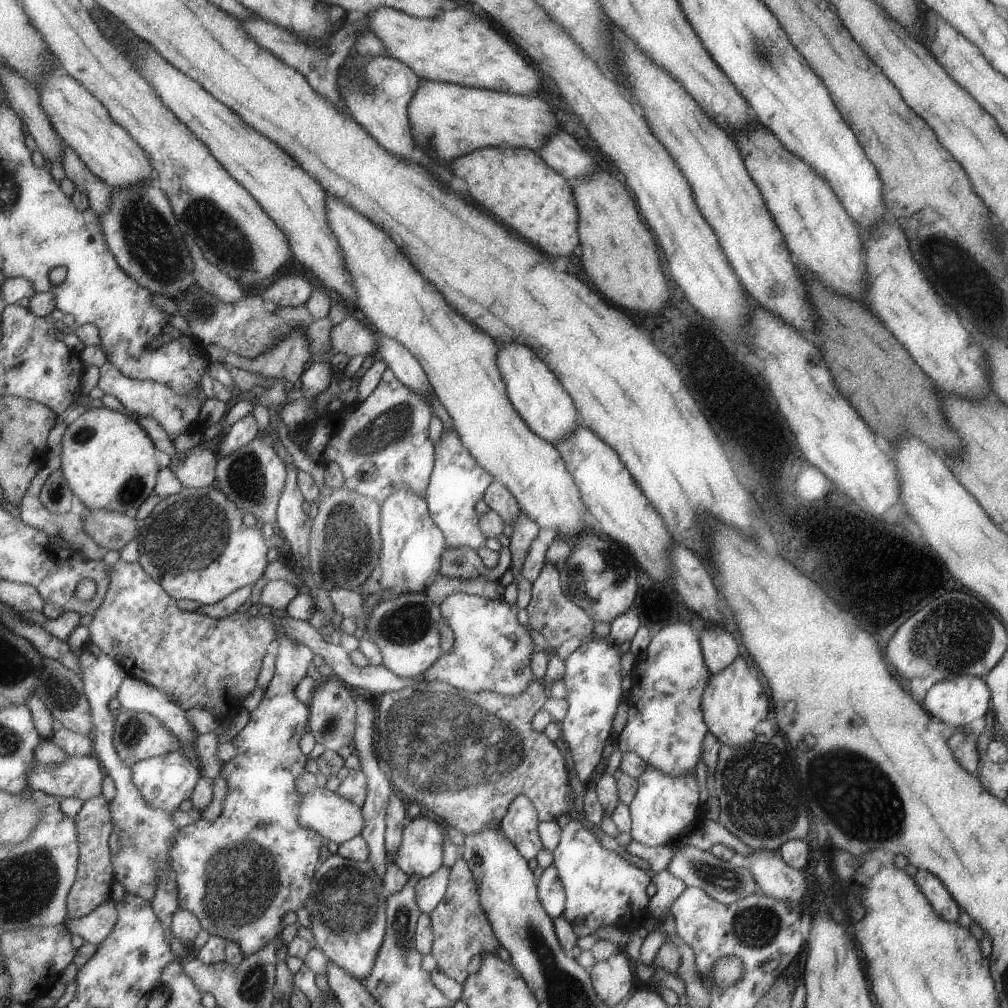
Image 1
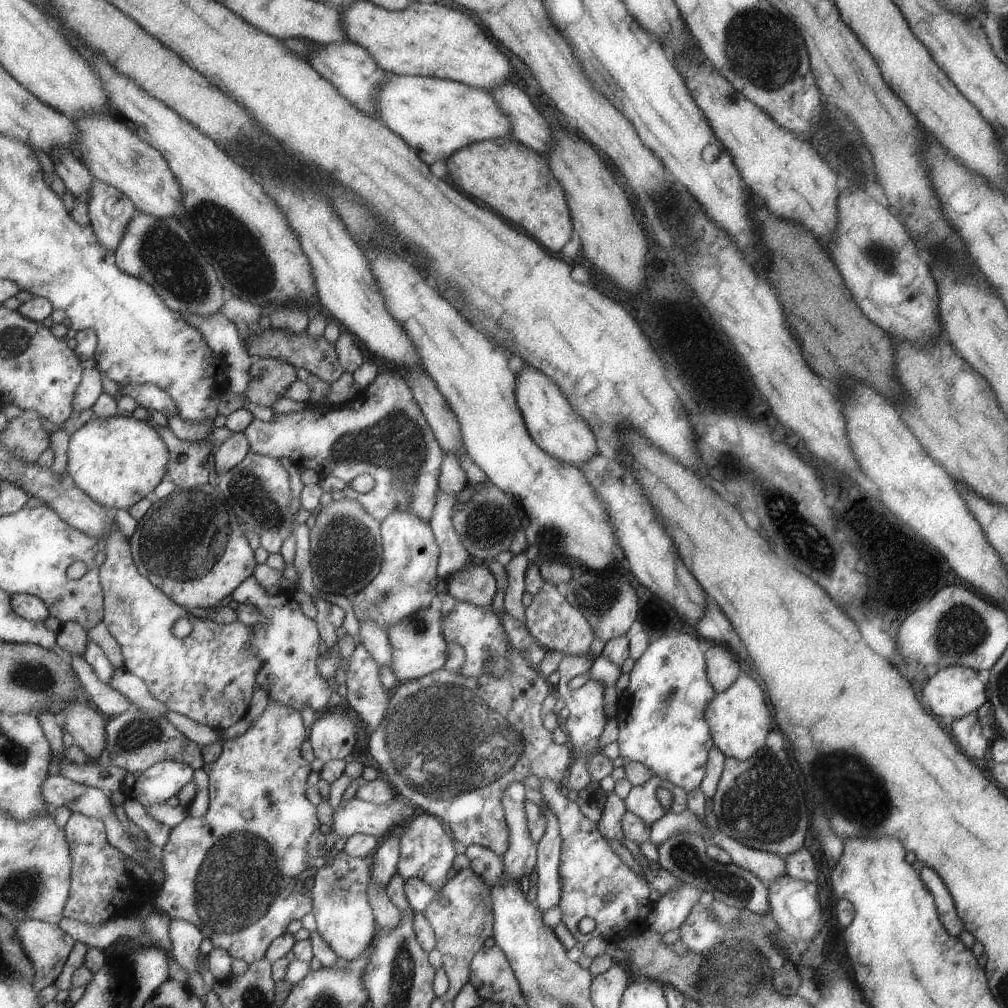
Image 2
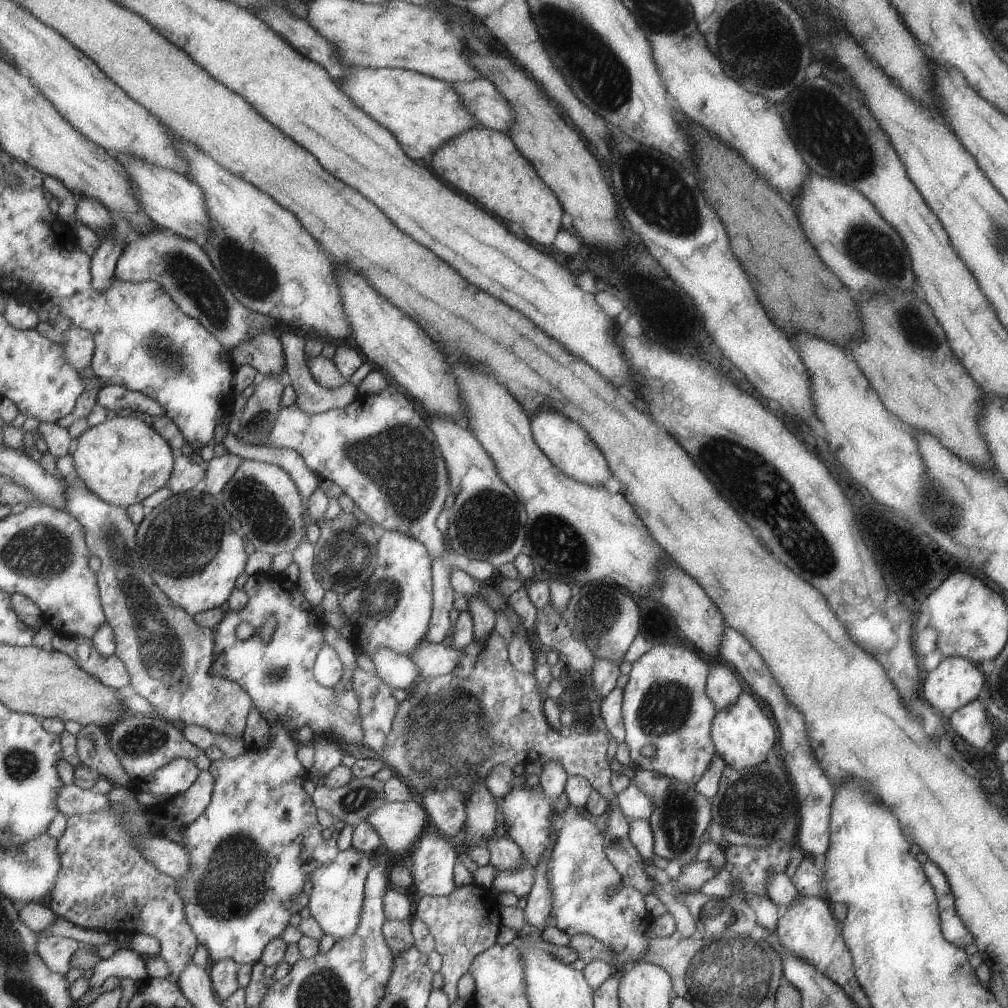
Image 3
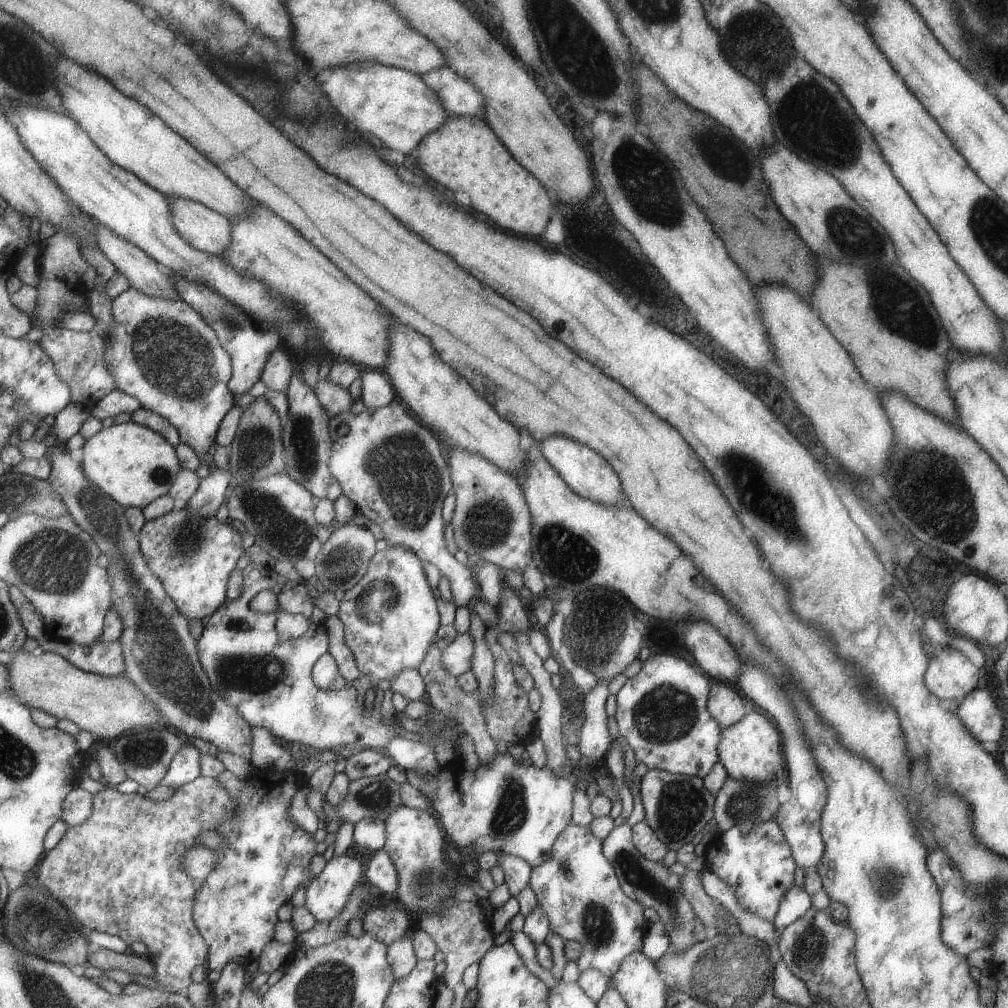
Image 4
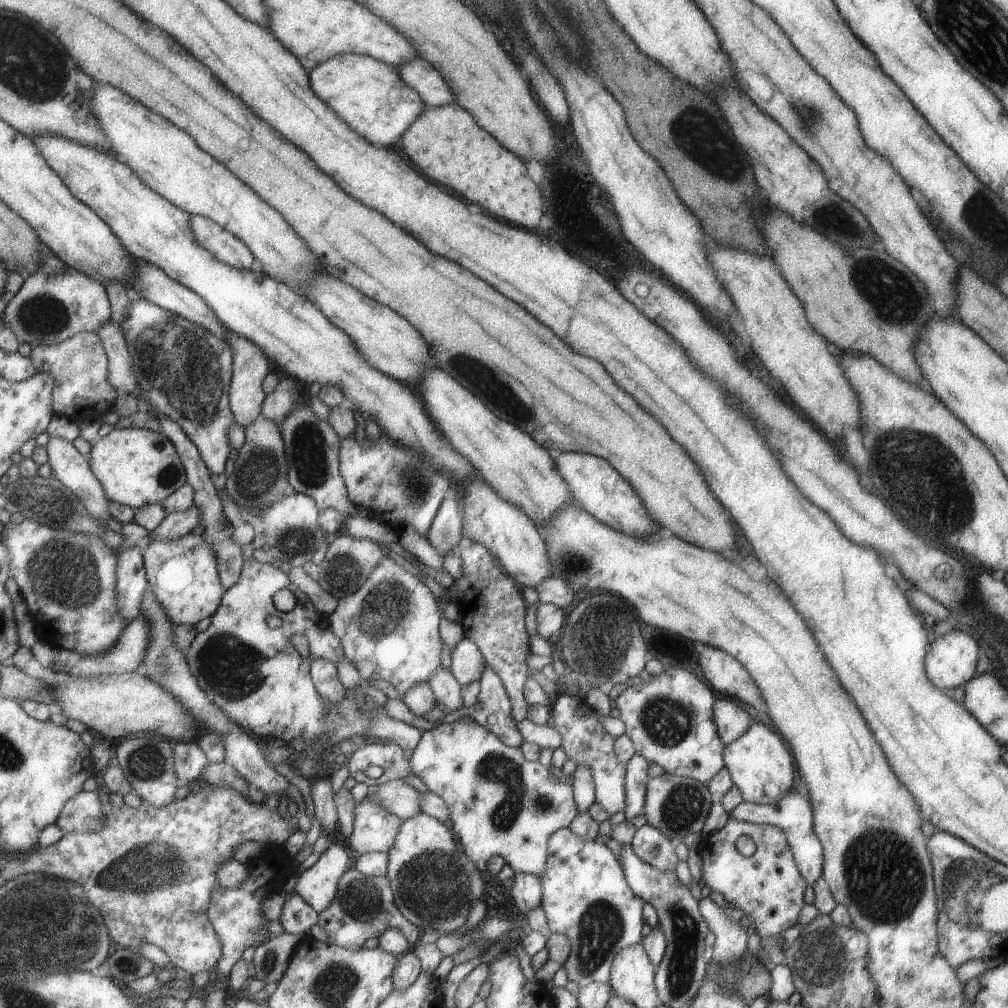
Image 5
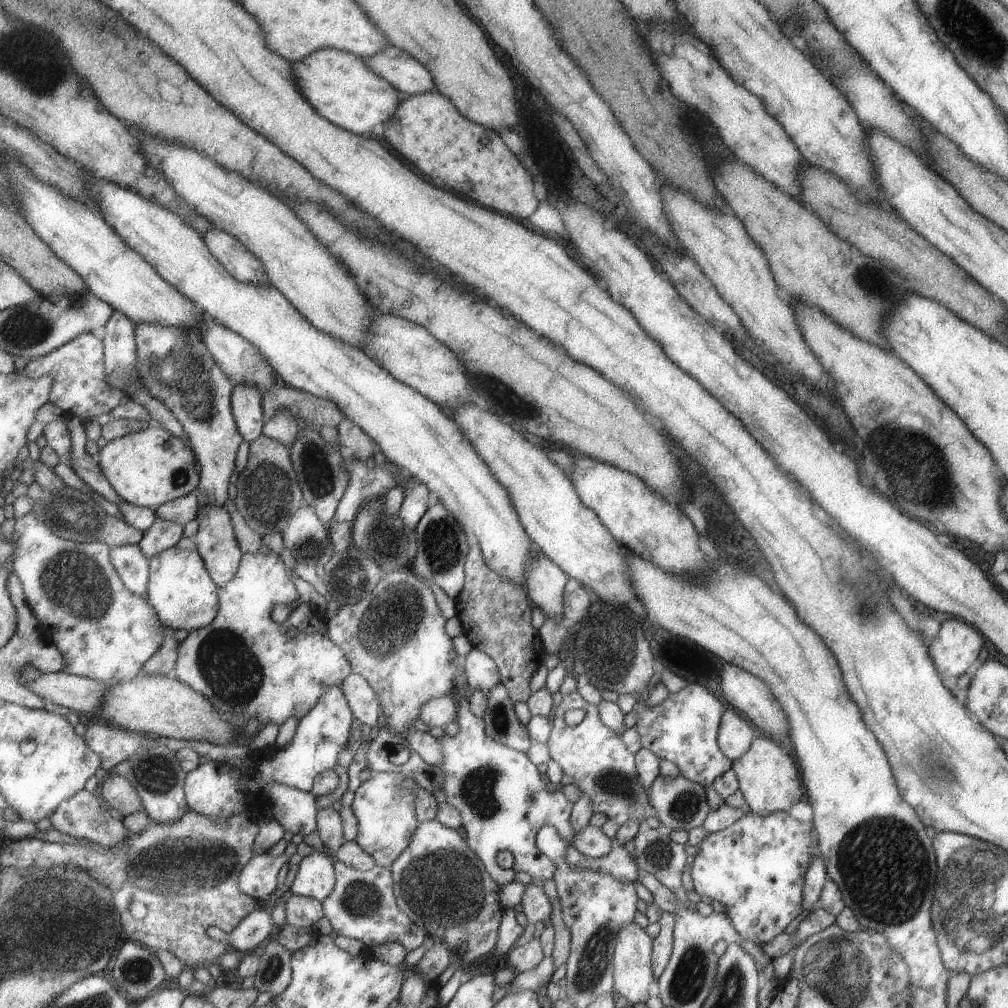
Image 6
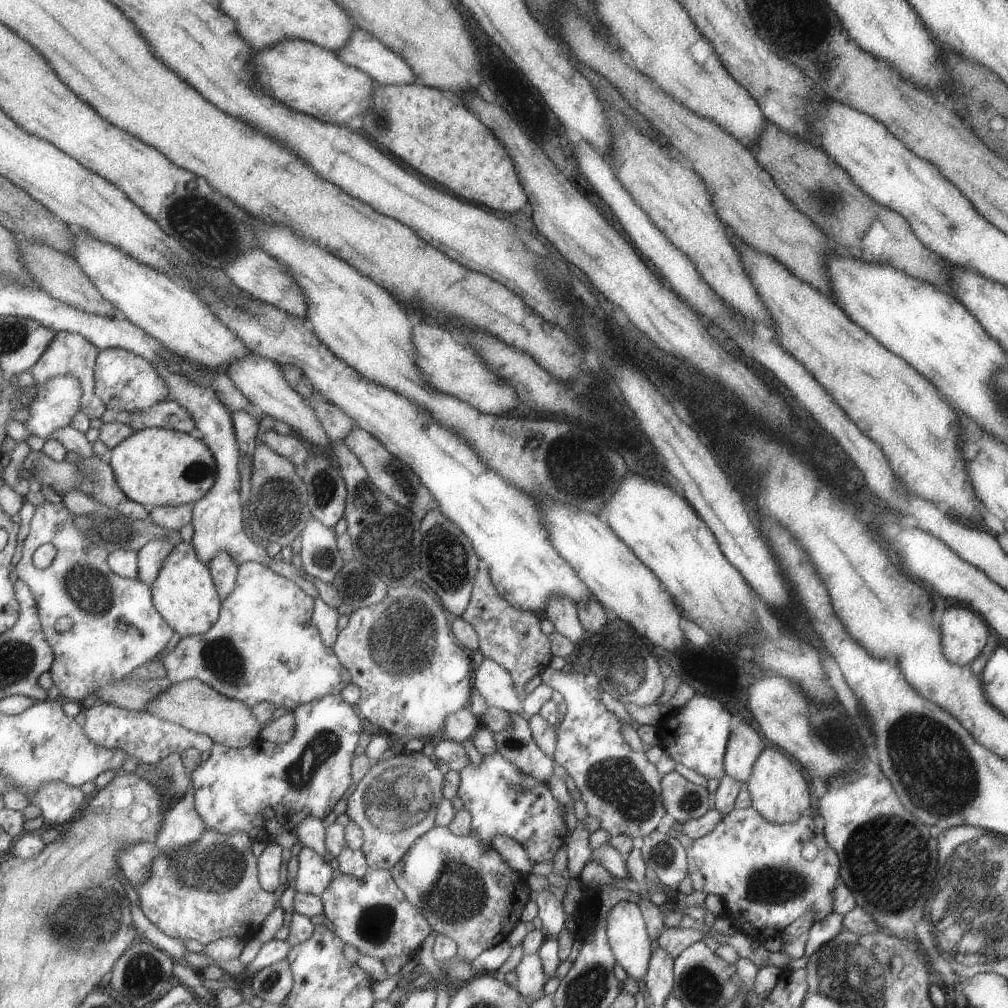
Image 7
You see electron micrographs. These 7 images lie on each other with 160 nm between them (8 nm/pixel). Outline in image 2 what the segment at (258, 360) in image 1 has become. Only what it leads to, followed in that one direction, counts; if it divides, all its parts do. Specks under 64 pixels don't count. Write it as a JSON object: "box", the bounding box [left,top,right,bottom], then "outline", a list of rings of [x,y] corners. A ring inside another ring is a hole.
{"box":[246,355,299,406],"outline":[[[255,355],[251,367],[252,382],[246,396],[255,404],[273,406],[285,396],[288,388],[296,382],[299,369],[288,362],[273,357]]]}

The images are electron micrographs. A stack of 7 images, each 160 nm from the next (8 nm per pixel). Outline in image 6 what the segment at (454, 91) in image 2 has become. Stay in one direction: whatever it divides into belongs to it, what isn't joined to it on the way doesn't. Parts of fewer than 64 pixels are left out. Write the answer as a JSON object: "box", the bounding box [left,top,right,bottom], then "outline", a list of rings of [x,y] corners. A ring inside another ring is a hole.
{"box":[293,48,407,136],"outline":[[[325,48],[313,52],[301,62],[293,62],[293,72],[297,76],[298,86],[309,104],[321,112],[333,124],[351,130],[351,132],[369,132],[378,136],[382,128],[393,120],[407,94],[395,88],[391,82],[373,72],[365,58],[345,50]]]}

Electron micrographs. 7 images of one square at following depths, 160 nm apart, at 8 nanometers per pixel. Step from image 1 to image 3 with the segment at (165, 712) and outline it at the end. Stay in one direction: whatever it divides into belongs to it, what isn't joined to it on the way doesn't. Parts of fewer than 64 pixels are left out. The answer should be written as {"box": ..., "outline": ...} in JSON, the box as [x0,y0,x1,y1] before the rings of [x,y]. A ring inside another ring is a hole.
{"box":[53,633,131,690],"outline":[[[57,633],[53,638],[53,650],[72,656],[81,668],[96,676],[107,686],[120,690],[131,684],[131,676],[124,660],[116,654],[108,657],[101,654],[93,639],[89,637]]]}

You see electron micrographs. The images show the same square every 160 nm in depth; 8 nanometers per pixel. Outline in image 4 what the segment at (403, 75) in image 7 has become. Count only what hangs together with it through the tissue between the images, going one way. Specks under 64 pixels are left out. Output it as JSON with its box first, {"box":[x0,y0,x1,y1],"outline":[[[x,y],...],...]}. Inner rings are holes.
{"box":[421,66,481,116],"outline":[[[447,66],[436,68],[421,76],[423,82],[436,92],[441,104],[451,115],[477,116],[481,114],[481,94],[453,69]]]}

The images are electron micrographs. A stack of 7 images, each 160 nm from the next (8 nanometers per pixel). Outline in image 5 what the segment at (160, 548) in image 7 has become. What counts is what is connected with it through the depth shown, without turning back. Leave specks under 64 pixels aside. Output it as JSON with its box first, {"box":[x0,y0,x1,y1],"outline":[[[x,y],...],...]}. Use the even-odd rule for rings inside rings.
{"box":[152,505,201,541],"outline":[[[193,505],[188,511],[168,513],[164,522],[152,533],[157,541],[175,540],[188,535],[195,526],[199,526],[201,512]]]}

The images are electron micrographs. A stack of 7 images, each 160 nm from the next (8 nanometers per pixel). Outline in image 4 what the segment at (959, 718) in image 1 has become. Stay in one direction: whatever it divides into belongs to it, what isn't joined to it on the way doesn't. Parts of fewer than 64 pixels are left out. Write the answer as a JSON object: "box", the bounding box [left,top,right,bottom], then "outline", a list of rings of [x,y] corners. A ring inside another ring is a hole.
{"box":[925,646,980,702],"outline":[[[949,646],[929,658],[927,670],[925,671],[925,688],[939,700],[949,702],[953,698],[963,698],[970,690],[980,685],[979,671],[968,659],[958,651]]]}

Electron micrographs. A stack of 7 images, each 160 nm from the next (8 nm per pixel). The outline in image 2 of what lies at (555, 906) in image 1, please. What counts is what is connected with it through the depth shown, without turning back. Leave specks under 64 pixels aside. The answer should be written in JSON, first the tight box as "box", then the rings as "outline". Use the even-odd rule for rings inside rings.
{"box":[533,796,561,913],"outline":[[[541,796],[543,809],[542,813],[546,820],[543,836],[536,842],[536,865],[537,872],[536,892],[533,905],[541,913],[548,908],[558,906],[561,887],[559,884],[559,857],[560,837],[558,820],[556,814],[549,808],[546,800]]]}

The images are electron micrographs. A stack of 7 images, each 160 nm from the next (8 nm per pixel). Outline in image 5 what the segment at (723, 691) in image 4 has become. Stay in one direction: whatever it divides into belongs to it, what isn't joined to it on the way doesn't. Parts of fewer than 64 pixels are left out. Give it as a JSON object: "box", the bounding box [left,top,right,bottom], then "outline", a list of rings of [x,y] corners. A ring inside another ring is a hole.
{"box":[712,698,752,746],"outline":[[[729,698],[715,700],[712,706],[712,717],[717,736],[723,746],[737,740],[737,737],[740,737],[752,723],[749,714],[735,700],[729,700]]]}

